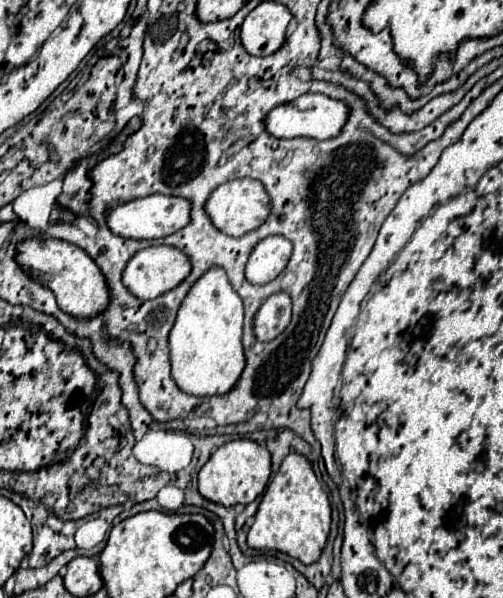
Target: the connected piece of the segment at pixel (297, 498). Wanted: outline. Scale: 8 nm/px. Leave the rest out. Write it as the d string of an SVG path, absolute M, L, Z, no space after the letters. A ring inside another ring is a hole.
M290 453L282 461L262 495L254 519L256 521L248 531L248 545L252 549L276 549L300 559L304 565L310 565L320 557L330 533L330 501L320 481L316 481L310 461L302 453Z

